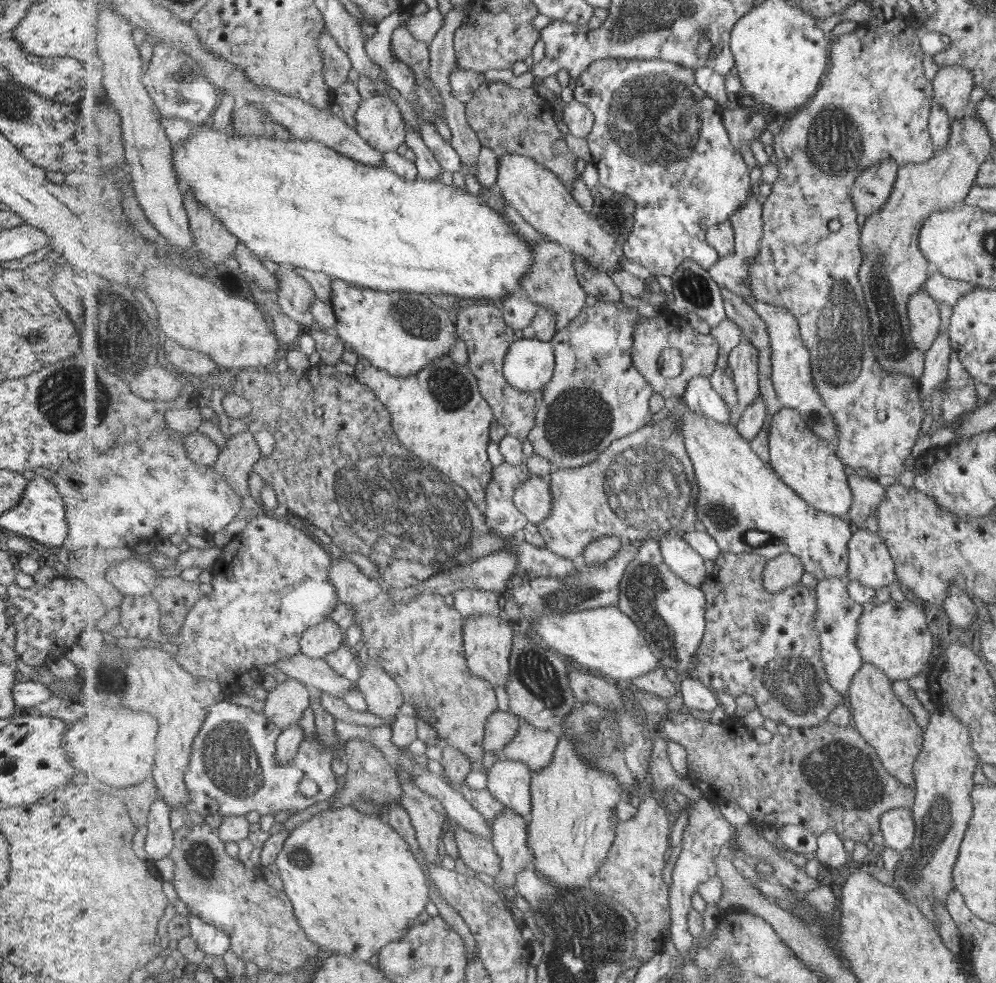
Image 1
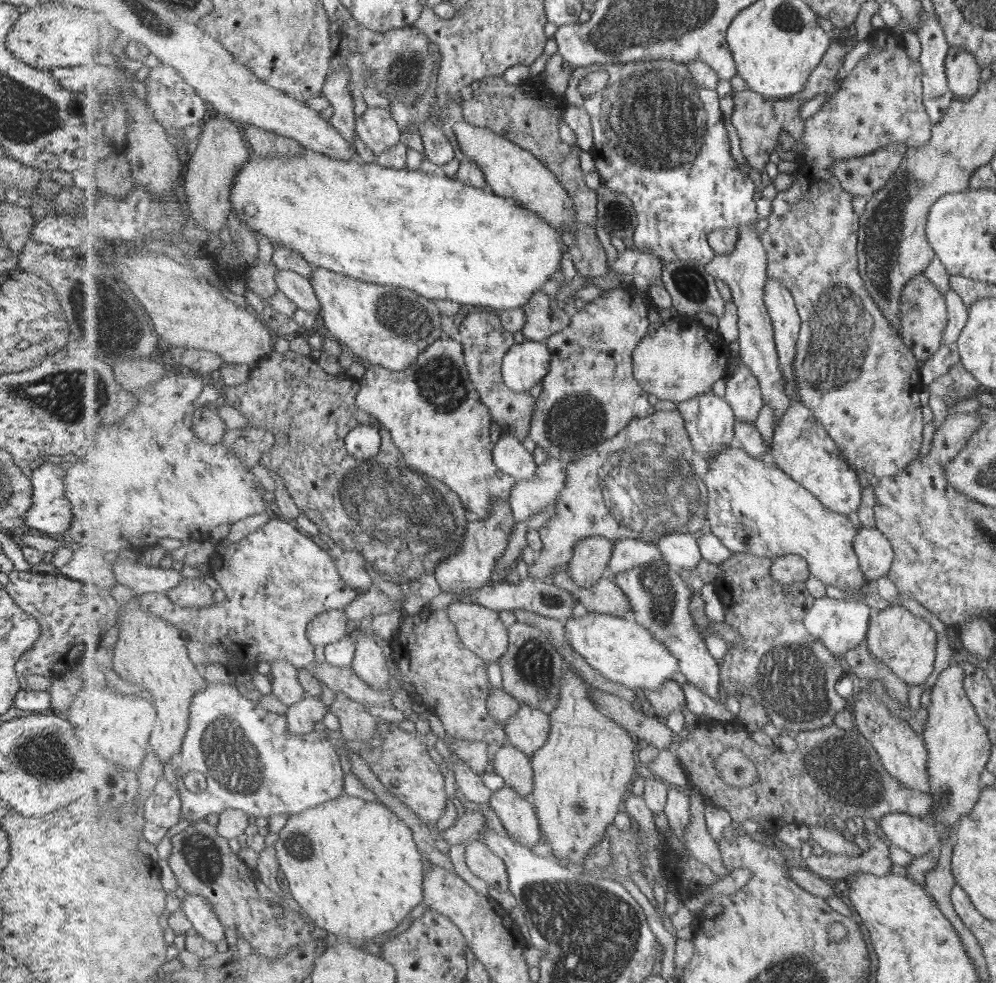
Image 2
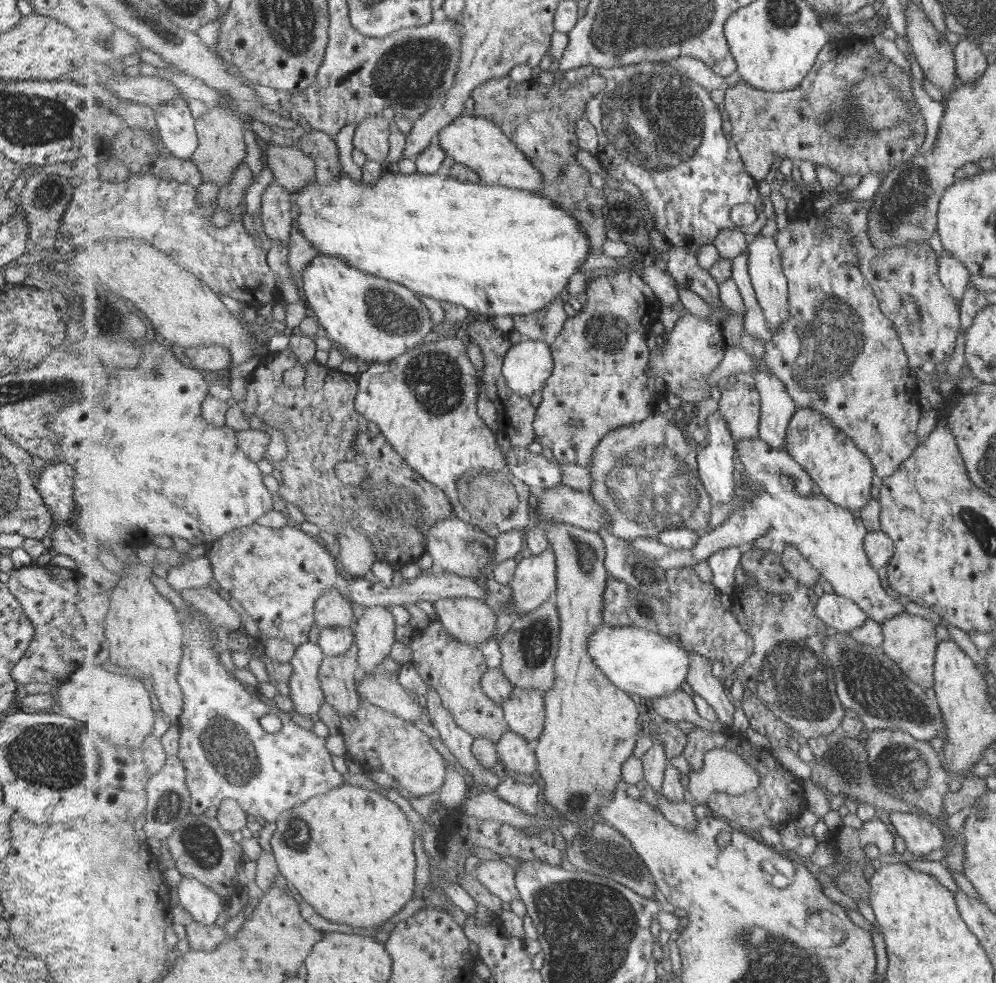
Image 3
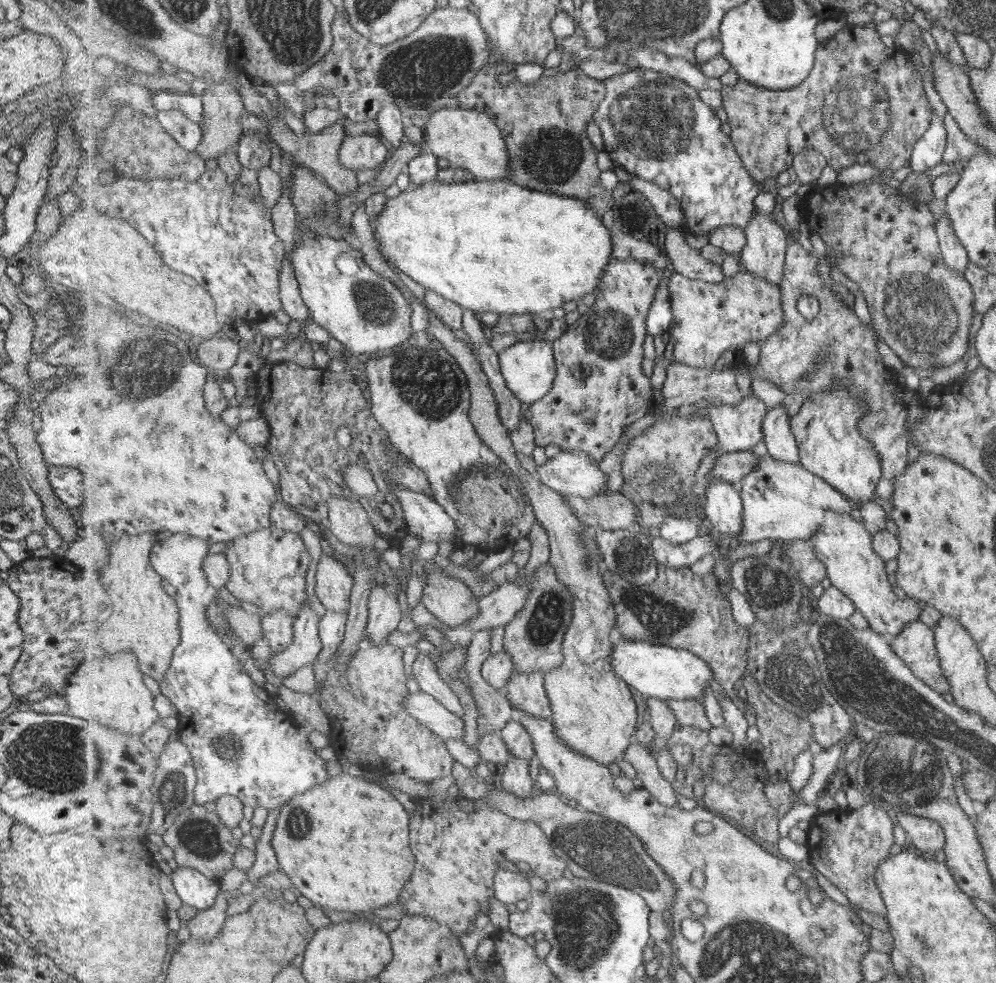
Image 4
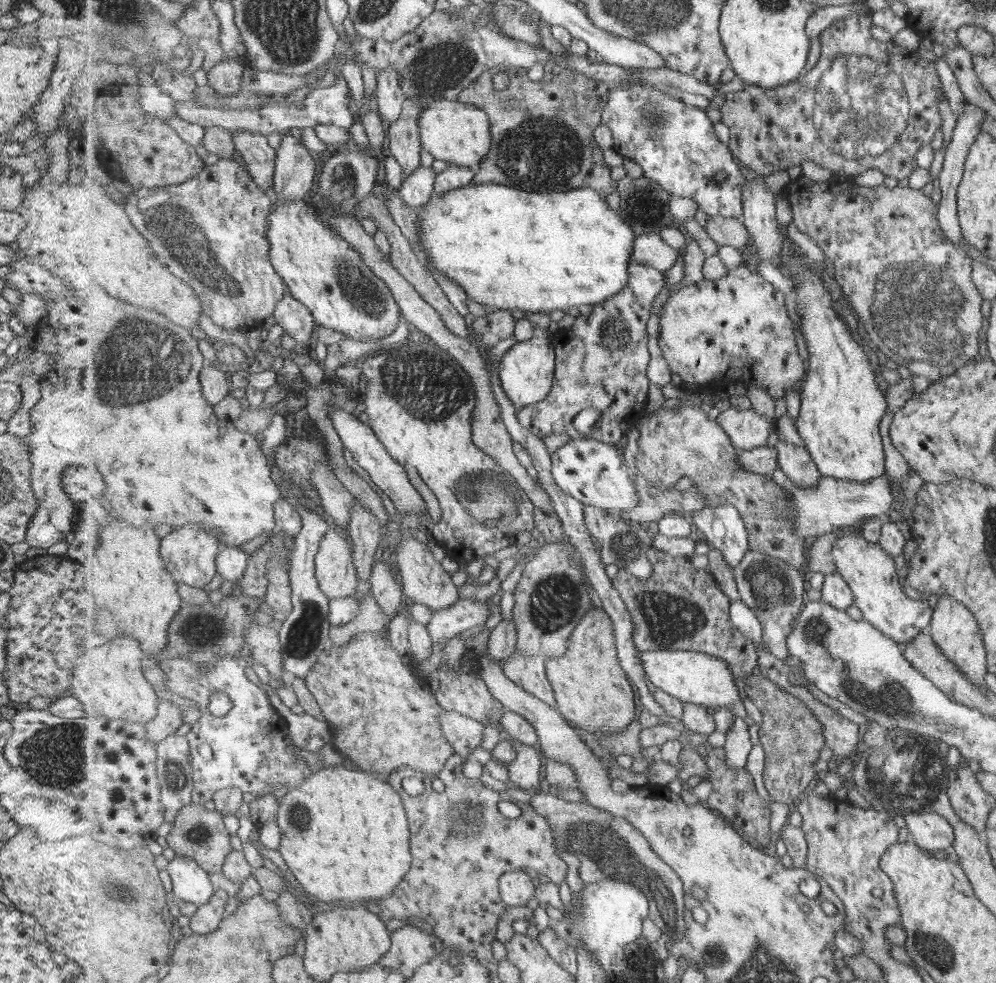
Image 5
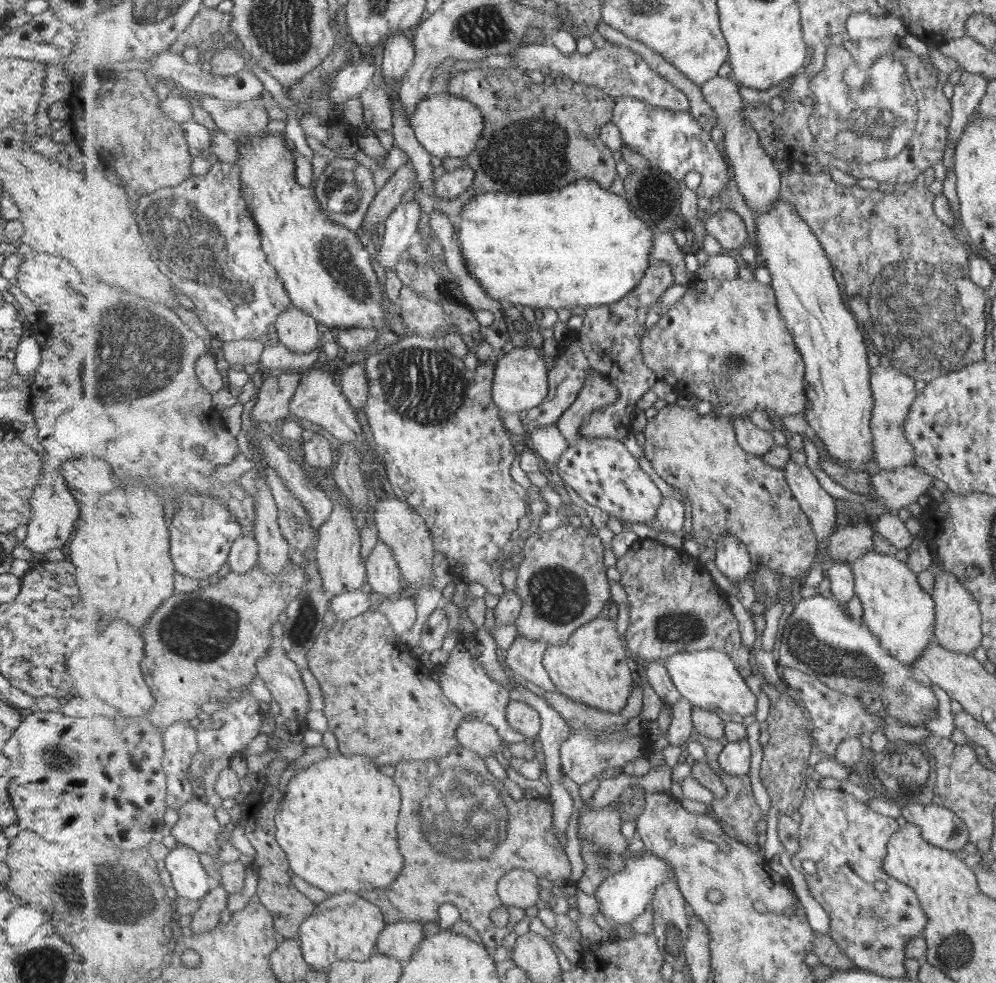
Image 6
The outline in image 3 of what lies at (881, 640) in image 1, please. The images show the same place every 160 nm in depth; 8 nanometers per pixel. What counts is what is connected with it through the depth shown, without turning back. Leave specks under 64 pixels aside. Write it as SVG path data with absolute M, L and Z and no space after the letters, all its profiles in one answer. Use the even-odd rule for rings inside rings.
M901 612L891 620L882 623L884 634L884 651L891 657L918 685L924 689L934 683L933 652L936 652L935 630L928 618Z

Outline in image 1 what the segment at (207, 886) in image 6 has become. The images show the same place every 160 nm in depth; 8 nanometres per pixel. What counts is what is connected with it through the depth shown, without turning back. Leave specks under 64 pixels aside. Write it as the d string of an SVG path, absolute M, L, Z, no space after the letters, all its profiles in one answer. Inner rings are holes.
M190 913L187 919L191 937L207 956L223 956L229 948L232 948L232 936L225 929L214 924L207 924L199 916Z

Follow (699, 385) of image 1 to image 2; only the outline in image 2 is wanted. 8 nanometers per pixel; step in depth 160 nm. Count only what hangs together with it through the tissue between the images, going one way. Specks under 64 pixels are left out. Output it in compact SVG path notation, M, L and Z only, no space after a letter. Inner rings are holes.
M711 391L701 396L694 396L687 402L679 404L679 412L682 413L686 420L686 427L696 444L697 454L700 462L707 462L710 458L717 456L722 450L727 450L733 444L736 444L737 423L734 408L727 402L725 396L715 396Z

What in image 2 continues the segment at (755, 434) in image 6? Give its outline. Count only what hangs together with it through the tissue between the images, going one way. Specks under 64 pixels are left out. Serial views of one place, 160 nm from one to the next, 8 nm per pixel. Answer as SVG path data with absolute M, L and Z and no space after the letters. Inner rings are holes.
M739 350L732 354L732 359L739 362L739 368L727 383L725 397L734 408L737 421L756 422L765 405L760 380L743 363Z

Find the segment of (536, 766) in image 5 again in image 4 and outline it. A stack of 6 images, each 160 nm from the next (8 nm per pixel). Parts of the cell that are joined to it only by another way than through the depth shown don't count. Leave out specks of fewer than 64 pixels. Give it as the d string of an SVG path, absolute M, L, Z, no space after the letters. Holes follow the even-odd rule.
M514 757L504 766L501 773L504 790L517 797L525 799L537 792L536 783L531 781L529 762L523 758Z

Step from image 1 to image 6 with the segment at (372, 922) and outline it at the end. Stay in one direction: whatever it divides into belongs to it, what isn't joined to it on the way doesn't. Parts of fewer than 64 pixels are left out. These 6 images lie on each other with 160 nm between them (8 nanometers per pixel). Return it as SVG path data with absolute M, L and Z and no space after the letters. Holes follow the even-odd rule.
M329 754L325 759L297 773L287 784L283 800L276 812L276 841L286 852L295 874L325 893L375 890L389 887L404 870L399 832L401 792L391 776L381 774L369 756Z

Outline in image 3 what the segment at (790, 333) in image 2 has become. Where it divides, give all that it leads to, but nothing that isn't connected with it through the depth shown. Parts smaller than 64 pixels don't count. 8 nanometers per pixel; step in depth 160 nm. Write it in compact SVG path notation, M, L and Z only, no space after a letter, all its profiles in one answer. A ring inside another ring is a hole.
M757 235L750 237L747 252L749 252L748 269L752 279L752 286L756 291L756 296L768 320L770 329L775 336L780 330L780 324L787 323L791 319L788 277L785 276L784 265L781 262L781 250L777 246L775 235Z

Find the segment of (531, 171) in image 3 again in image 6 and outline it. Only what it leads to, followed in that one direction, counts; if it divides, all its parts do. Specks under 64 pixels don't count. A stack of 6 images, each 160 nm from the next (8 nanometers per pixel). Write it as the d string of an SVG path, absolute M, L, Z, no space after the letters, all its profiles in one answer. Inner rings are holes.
M449 93L427 94L410 118L418 141L433 155L465 160L476 148L485 130L482 110L473 102Z

